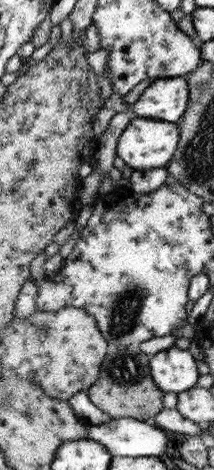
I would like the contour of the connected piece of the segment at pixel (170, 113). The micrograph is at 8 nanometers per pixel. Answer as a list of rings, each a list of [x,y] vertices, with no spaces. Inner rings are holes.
[[[185,77],[156,79],[131,106],[136,117],[180,123],[189,104]]]

